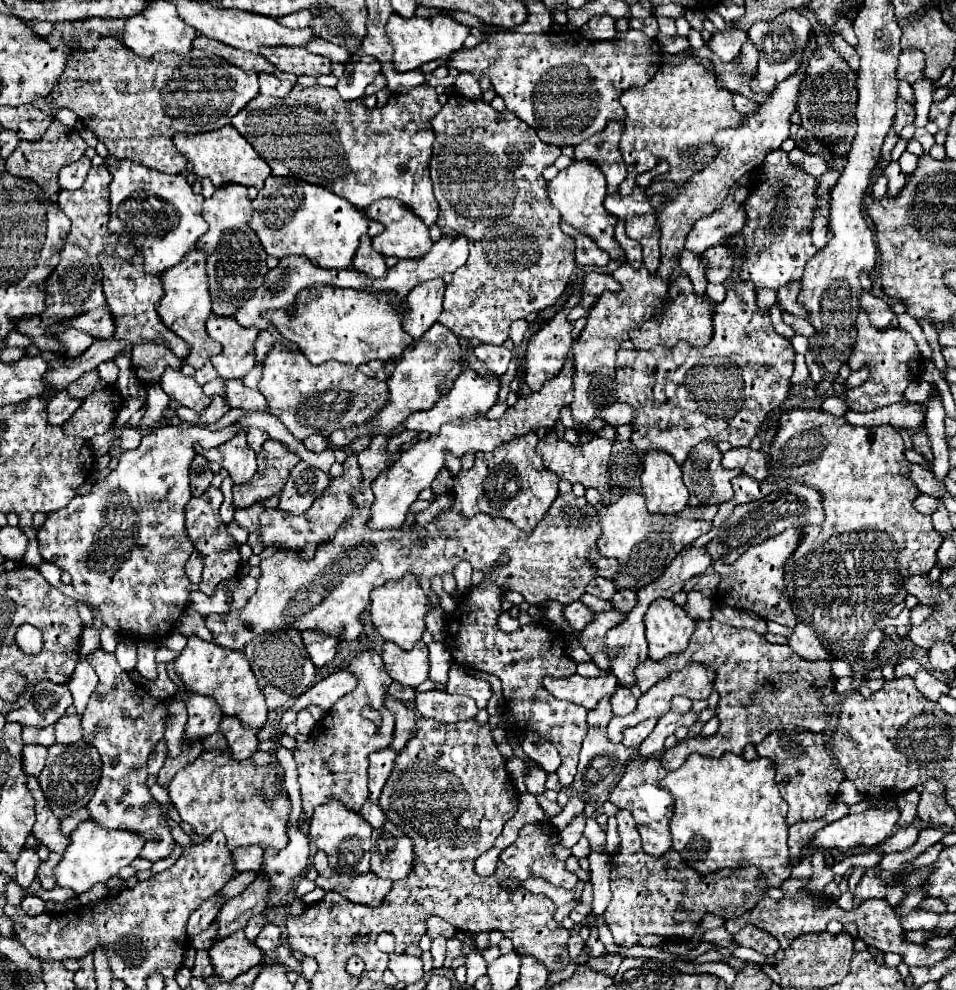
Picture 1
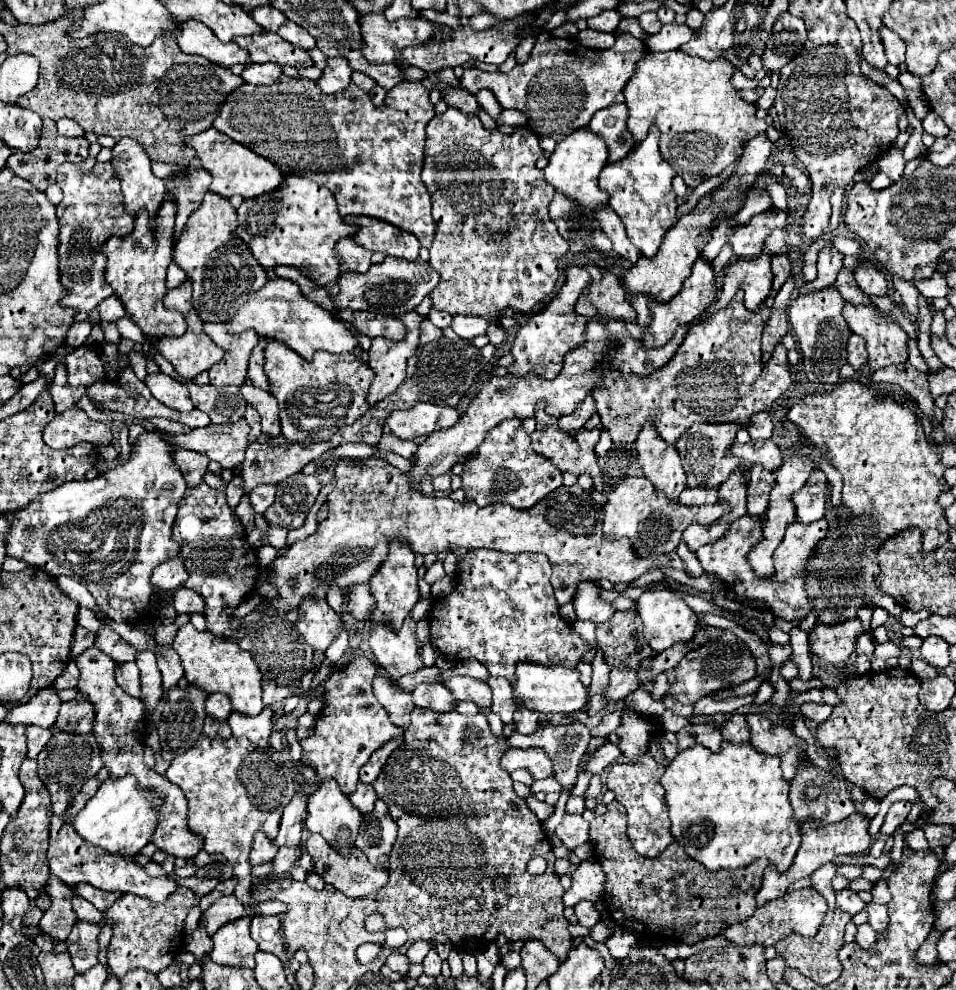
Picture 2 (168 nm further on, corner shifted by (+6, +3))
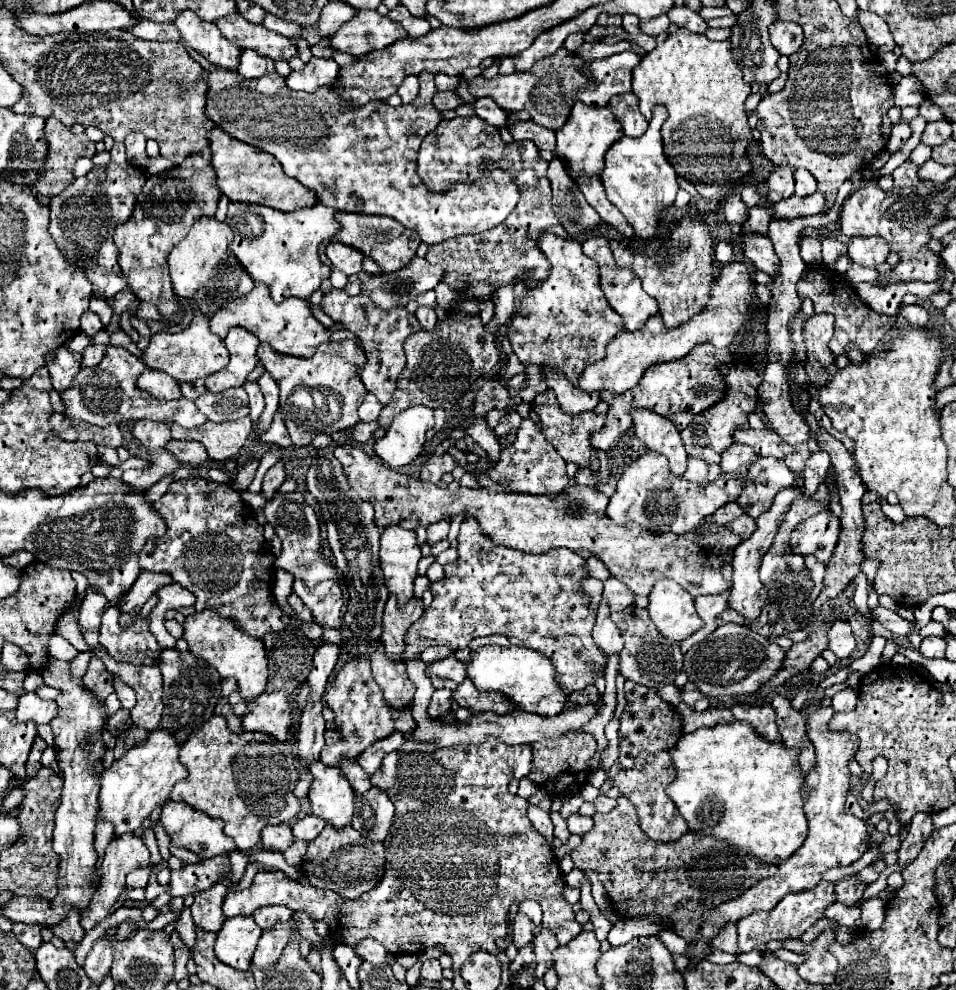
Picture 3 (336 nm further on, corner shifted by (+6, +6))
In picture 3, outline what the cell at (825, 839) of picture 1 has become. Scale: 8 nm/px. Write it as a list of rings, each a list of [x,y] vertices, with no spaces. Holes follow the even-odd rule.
[[[808,706],[806,710],[806,732],[816,748],[816,766],[806,776],[806,790],[808,800],[804,804],[804,812],[808,818],[808,838],[802,844],[802,848],[792,854],[788,860],[778,864],[778,874],[772,878],[764,878],[758,884],[754,884],[748,892],[744,892],[740,898],[720,904],[718,908],[710,910],[708,916],[704,914],[704,922],[698,930],[698,940],[688,944],[688,958],[690,966],[696,966],[710,954],[710,942],[712,938],[726,926],[736,924],[744,916],[750,916],[758,910],[772,910],[786,894],[806,892],[816,888],[816,884],[822,882],[822,874],[836,866],[848,866],[856,862],[866,850],[868,850],[868,830],[866,822],[856,818],[854,814],[848,814],[845,803],[850,792],[852,774],[848,770],[848,762],[854,758],[858,748],[858,736],[850,732],[834,732],[828,728],[830,718],[834,714],[832,706]]]

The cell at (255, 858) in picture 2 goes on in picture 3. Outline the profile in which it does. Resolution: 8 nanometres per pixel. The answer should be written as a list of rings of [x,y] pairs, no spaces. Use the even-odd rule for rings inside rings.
[[[288,824],[266,826],[262,830],[262,844],[266,850],[284,852],[286,848],[292,846],[292,842],[294,842],[294,836],[292,836],[292,828]]]

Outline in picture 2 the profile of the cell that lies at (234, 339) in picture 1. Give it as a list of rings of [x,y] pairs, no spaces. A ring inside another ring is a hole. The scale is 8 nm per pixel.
[[[204,323],[204,333],[210,335],[222,349],[224,359],[210,367],[210,383],[216,387],[242,385],[248,377],[248,357],[258,343],[256,331],[240,335],[228,331],[228,323]]]

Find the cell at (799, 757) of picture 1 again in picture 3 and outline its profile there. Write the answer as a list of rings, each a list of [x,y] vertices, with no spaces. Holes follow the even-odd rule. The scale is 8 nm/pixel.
[[[734,704],[730,710],[736,720],[748,720],[752,728],[758,734],[762,734],[766,740],[780,740],[778,726],[776,726],[776,712],[770,704],[762,704],[762,706]]]

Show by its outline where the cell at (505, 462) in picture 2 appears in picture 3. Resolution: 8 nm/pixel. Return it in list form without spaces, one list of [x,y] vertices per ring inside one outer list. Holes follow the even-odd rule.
[[[530,418],[522,420],[522,426],[518,428],[516,442],[508,448],[502,448],[498,464],[492,466],[486,456],[478,462],[478,468],[472,474],[478,476],[480,472],[486,472],[494,482],[504,484],[506,488],[510,488],[514,492],[526,492],[526,494],[548,494],[548,496],[552,496],[552,494],[564,492],[570,484],[570,480],[566,476],[566,462],[556,452],[556,448],[552,448],[552,444],[544,438],[540,428]]]

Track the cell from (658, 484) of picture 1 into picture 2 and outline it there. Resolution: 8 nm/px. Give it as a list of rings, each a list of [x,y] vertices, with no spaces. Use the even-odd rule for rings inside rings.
[[[644,425],[636,439],[636,451],[644,477],[652,481],[656,491],[676,501],[686,487],[686,475],[676,447],[664,443],[652,425]]]

